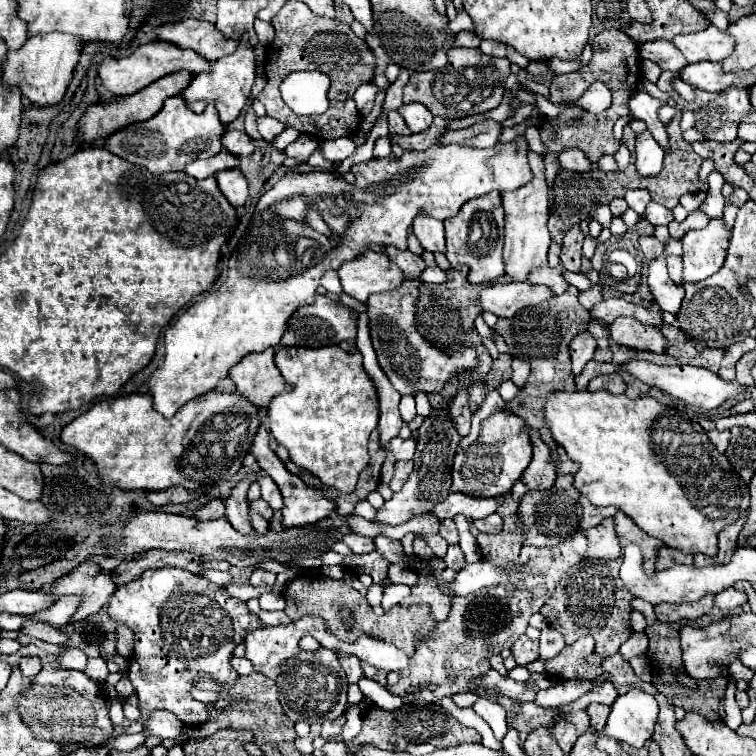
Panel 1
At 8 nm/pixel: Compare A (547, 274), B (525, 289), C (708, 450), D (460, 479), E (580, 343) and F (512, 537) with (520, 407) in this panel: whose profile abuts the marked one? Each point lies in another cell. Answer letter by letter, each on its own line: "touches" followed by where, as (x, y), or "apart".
A: touches (562, 292)
B: touches (525, 307)
C: touches (543, 413)
D: touches (519, 416)
E: touches (569, 351)
F: apart

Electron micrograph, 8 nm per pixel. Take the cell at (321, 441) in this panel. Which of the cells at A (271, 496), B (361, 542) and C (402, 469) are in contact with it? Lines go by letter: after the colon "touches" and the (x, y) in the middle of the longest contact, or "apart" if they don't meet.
A: apart
B: apart
C: apart

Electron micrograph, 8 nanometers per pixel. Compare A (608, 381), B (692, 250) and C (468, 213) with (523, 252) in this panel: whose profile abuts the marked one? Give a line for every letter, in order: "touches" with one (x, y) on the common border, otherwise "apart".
A: apart
B: apart
C: touches (503, 234)

